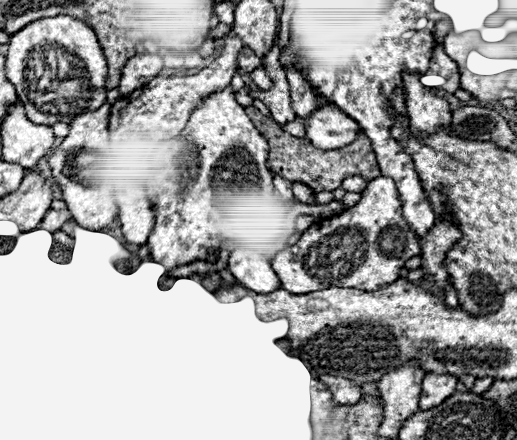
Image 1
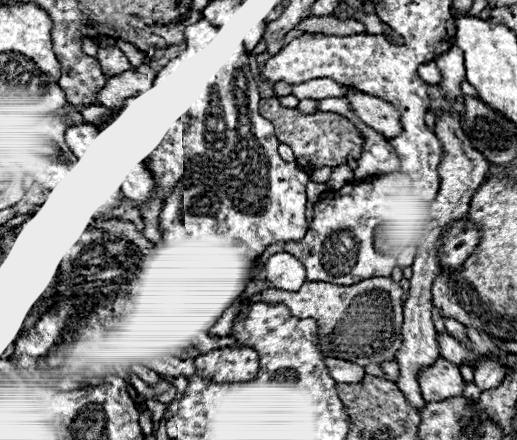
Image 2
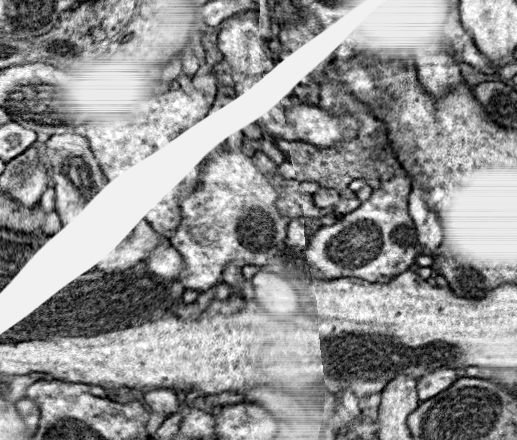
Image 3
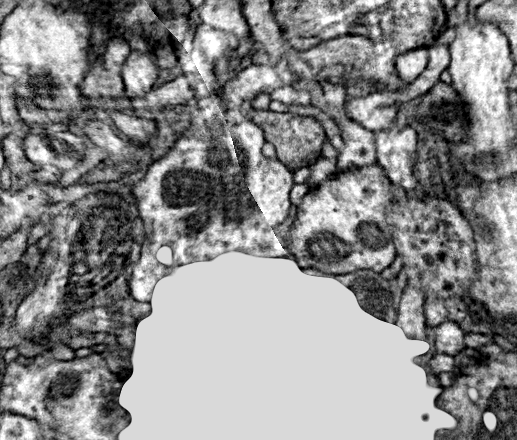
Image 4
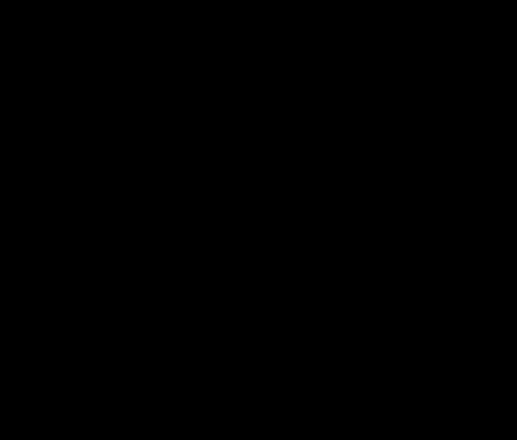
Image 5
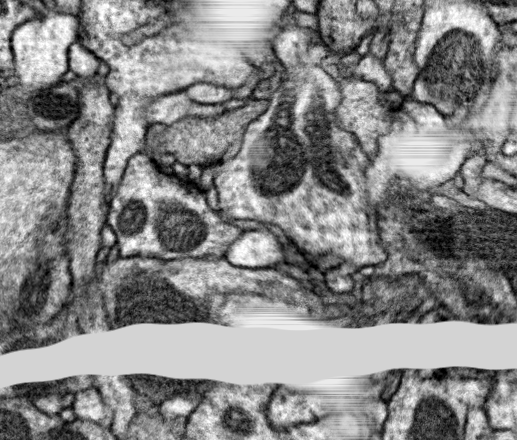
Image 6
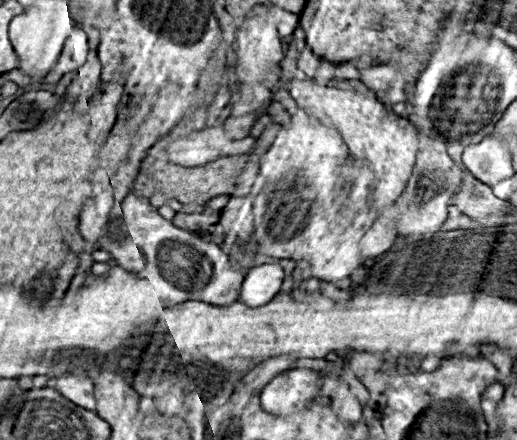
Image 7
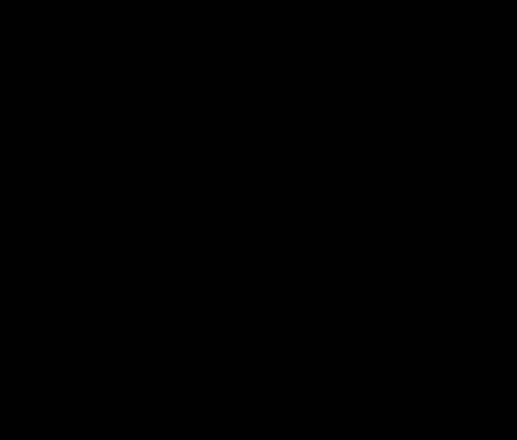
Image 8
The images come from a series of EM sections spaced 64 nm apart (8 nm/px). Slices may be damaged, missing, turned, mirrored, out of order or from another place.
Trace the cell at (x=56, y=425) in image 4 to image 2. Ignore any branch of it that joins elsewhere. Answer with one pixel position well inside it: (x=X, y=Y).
(x=100, y=431)

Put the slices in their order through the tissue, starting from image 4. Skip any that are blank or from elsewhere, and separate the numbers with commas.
4, 2, 6, 1, 7, 3

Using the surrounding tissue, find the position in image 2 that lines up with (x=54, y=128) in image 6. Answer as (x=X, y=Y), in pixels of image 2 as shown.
(x=501, y=162)

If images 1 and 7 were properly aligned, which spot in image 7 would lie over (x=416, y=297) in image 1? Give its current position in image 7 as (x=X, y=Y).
(x=103, y=293)

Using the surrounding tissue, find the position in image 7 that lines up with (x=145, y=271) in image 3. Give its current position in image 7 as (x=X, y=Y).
(x=393, y=246)

